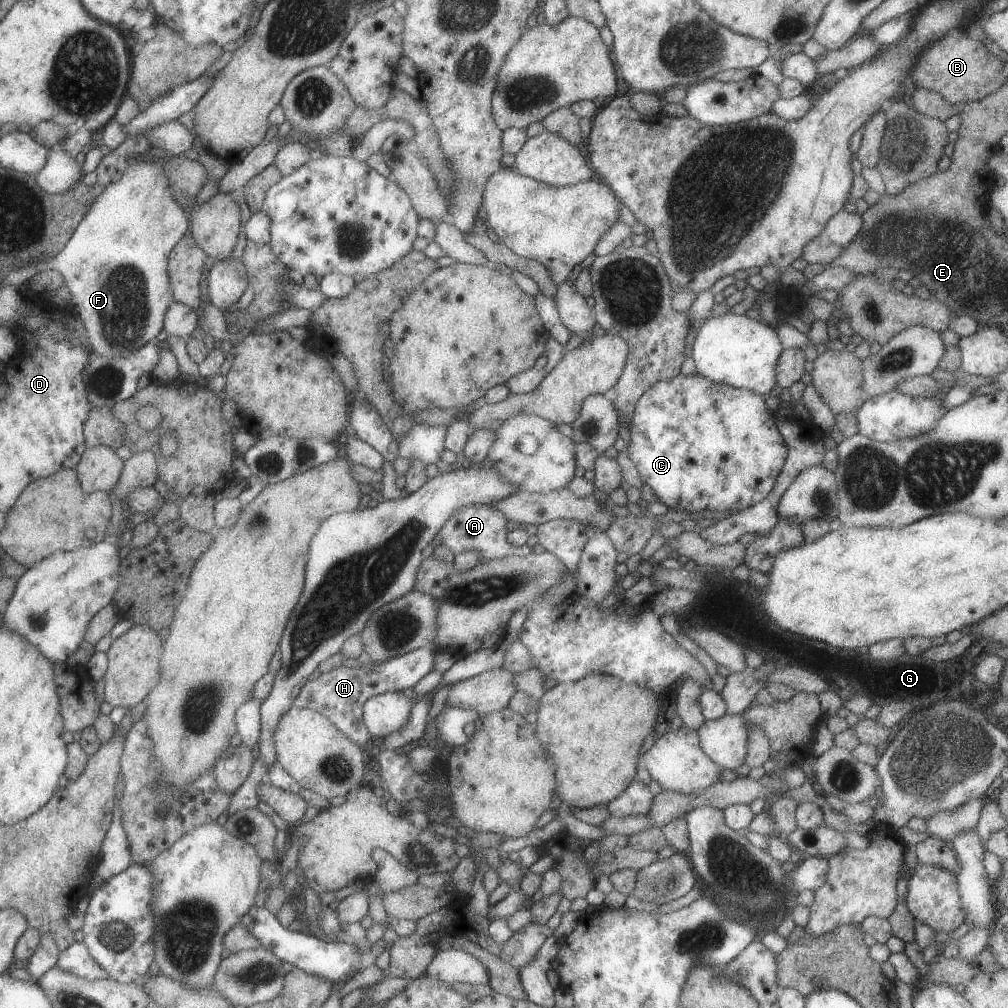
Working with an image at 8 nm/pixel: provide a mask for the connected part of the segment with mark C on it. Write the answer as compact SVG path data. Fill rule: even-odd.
M679 373L677 376L669 378L669 380L659 381L653 386L649 386L637 400L633 414L629 418L628 428L629 441L626 442L625 451L629 460L635 465L644 485L649 486L657 497L657 501L667 506L667 508L687 513L699 512L700 510L740 511L745 507L749 508L761 502L773 488L776 476L779 474L787 454L787 447L775 424L774 412L771 412L765 405L765 396L757 394L753 390L743 390L711 382L707 378L703 378L701 374Z

